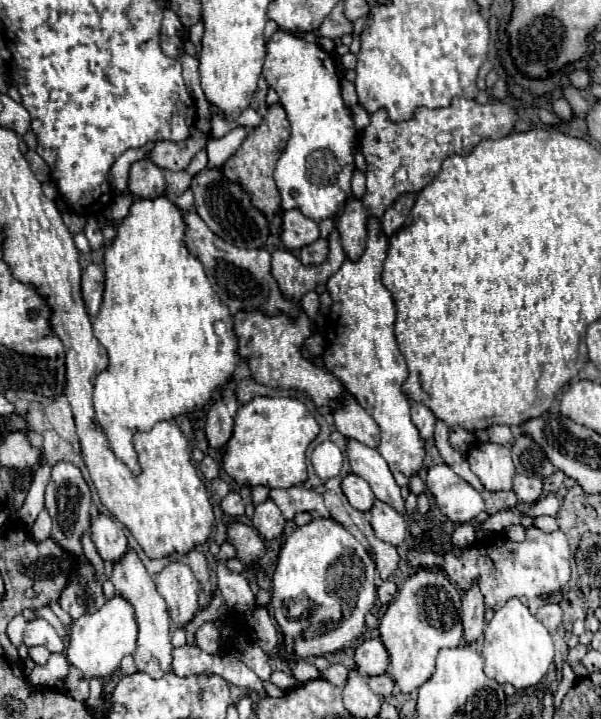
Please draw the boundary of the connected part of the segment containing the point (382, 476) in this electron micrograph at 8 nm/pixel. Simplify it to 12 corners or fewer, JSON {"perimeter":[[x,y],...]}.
{"perimeter":[[349,440],[353,474],[371,484],[377,500],[403,518],[401,488],[377,450]]}

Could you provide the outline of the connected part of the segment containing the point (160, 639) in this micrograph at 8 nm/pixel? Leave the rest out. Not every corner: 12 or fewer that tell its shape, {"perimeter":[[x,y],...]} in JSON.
{"perimeter":[[133,550],[111,582],[135,612],[135,664],[173,672],[169,612]]}

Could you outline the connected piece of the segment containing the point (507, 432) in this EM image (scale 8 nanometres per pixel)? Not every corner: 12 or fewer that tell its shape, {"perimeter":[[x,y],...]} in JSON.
{"perimeter":[[509,426],[487,428],[489,440],[493,444],[511,446],[513,432]]}

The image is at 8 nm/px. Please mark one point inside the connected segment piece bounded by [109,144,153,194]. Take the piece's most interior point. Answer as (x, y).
(119, 176)

